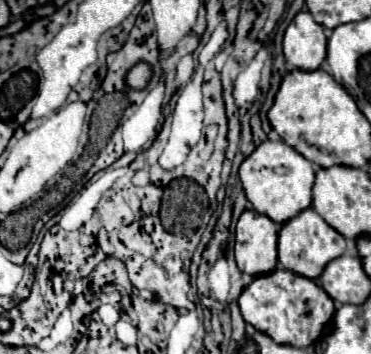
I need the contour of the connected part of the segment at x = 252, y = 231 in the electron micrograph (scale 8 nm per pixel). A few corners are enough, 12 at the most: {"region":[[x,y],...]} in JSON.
{"region":[[255,210],[237,222],[235,258],[251,278],[277,268],[275,222]]}

